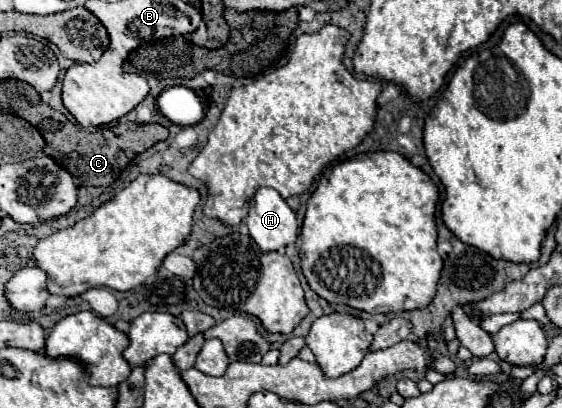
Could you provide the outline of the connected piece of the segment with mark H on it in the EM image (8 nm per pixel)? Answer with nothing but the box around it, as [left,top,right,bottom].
[246,187,298,253]

